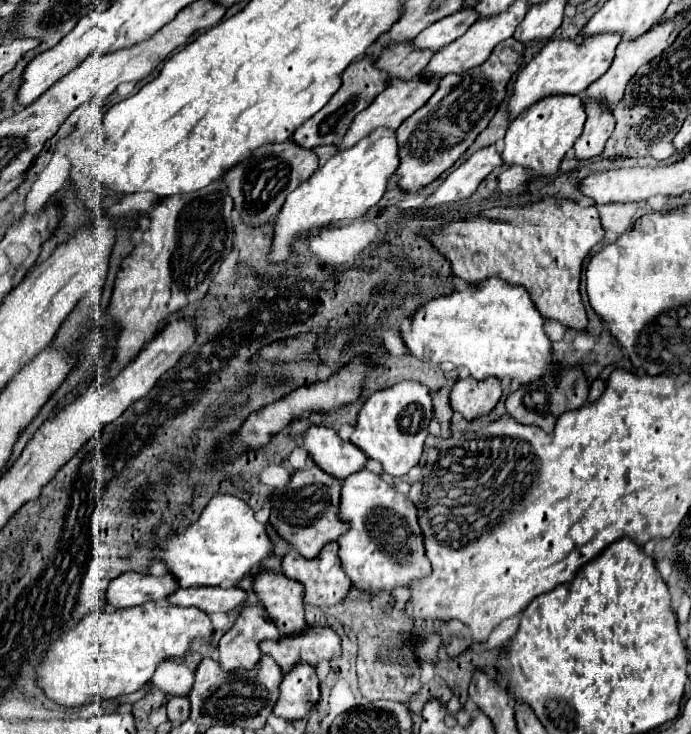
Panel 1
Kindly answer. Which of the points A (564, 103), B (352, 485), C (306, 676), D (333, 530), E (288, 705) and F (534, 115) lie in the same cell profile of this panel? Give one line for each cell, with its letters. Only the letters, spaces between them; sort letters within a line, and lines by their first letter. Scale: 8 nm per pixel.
A F
B
C E
D

